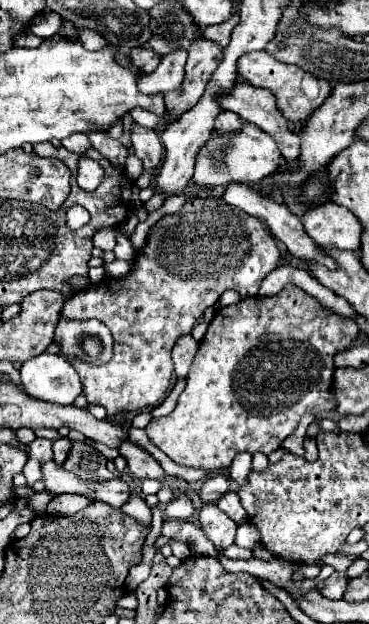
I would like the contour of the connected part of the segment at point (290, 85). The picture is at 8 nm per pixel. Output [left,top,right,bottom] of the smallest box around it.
[238,51,332,123]

